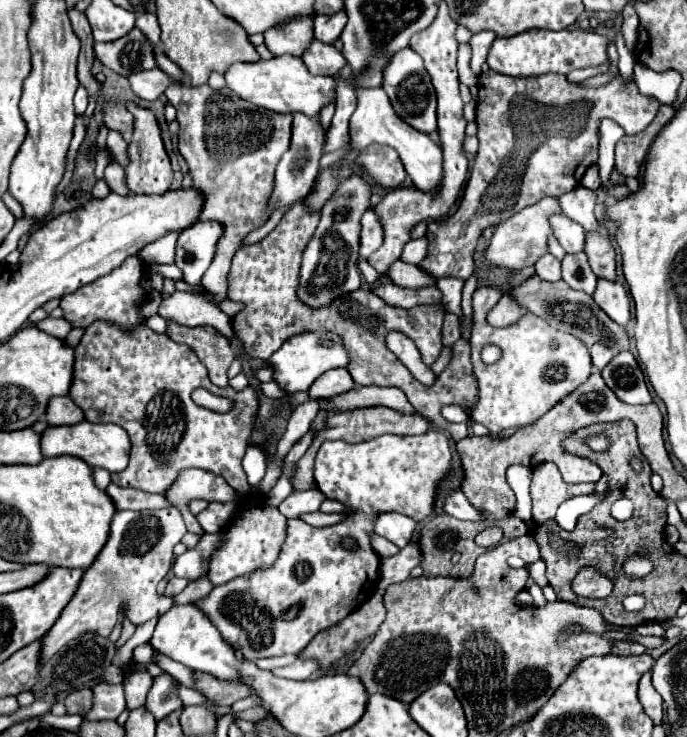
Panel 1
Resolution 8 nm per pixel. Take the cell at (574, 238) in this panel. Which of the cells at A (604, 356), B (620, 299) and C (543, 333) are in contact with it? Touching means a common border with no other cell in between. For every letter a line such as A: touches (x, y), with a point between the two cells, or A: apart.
A: apart
B: apart
C: apart

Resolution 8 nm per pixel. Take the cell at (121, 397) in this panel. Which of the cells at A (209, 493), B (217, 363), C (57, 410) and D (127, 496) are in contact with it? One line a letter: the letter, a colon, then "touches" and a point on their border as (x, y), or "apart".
A: touches (205, 470)
B: touches (198, 358)
C: touches (77, 405)
D: touches (136, 488)

